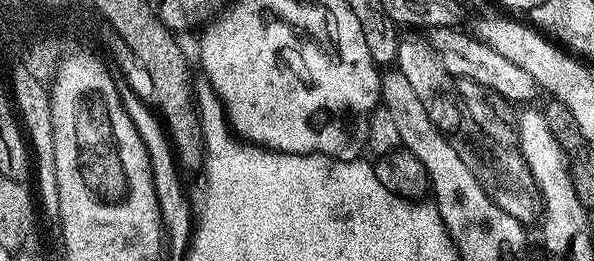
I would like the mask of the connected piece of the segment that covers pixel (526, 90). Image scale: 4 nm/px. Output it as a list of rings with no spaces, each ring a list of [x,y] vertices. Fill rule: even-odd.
[[[457,26],[435,27],[429,32],[428,43],[438,55],[438,64],[455,80],[471,79],[484,85],[499,100],[511,105],[526,103],[536,92],[536,85],[529,73],[524,73],[520,65],[508,61],[508,57],[500,57],[496,49],[492,49],[473,34],[465,35]]]

